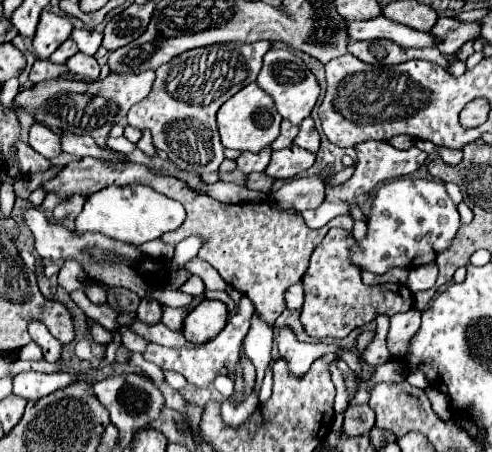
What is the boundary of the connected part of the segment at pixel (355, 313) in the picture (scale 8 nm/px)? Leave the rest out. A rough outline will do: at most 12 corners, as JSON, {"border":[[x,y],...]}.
{"border":[[331,228],[303,276],[303,330],[345,338],[413,308],[405,284],[367,286],[355,238]]}

